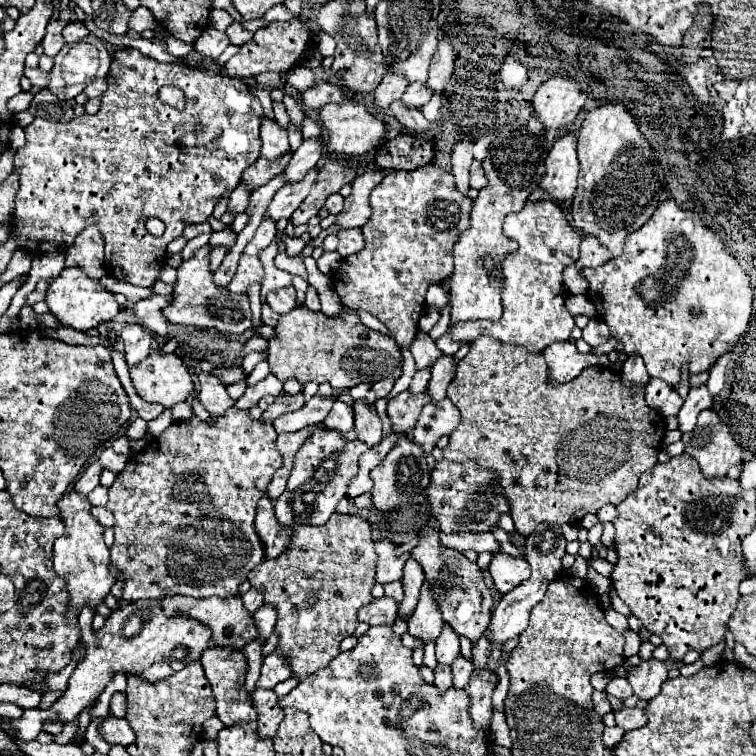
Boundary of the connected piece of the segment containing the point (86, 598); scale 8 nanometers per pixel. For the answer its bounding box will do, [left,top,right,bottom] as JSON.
[55,490,115,612]

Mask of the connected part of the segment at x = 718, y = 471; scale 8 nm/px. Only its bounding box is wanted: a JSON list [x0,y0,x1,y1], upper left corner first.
[683,410,743,478]

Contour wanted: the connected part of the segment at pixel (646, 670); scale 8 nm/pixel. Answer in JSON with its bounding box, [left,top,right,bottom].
[629,660,667,698]

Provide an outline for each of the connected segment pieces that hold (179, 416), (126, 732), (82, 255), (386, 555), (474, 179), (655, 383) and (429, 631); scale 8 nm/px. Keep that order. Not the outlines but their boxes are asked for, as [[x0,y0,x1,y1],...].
[[173,402,193,422],[99,716,135,746],[65,226,105,278],[375,540,411,584],[469,160,487,188],[645,380,683,416],[407,582,443,642]]

